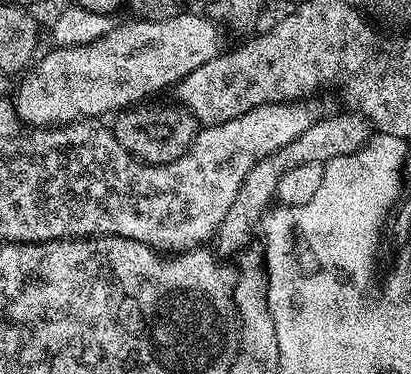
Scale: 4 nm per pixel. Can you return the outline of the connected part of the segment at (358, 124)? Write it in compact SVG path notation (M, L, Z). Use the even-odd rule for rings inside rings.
M344 109L341 115L332 115L329 119L317 118L316 122L310 125L310 129L306 129L306 133L302 133L302 137L290 141L290 145L282 145L282 149L270 153L270 157L262 157L262 161L258 161L254 165L254 169L250 169L250 173L246 173L246 181L242 181L242 189L238 189L238 197L234 197L234 205L230 205L225 220L216 231L215 250L221 256L236 257L251 244L248 242L251 241L252 234L255 231L257 234L270 204L276 199L278 181L282 177L282 173L287 173L297 165L325 164L339 155L349 155L357 147L365 147L373 134L374 128L366 116L360 115L354 109Z

